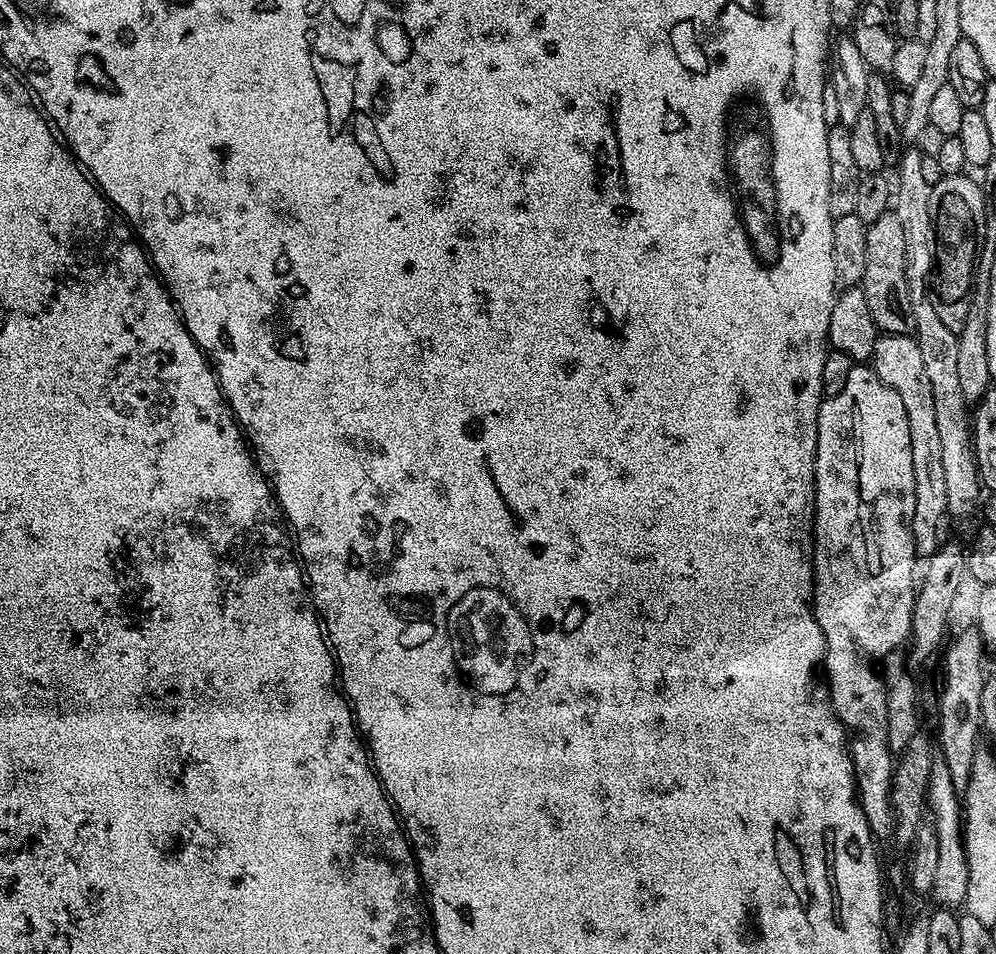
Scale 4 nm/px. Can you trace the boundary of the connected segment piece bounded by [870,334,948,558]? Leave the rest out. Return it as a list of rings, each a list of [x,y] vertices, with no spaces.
[[[877,335],[874,354],[870,361],[878,378],[895,390],[906,406],[906,422],[910,422],[910,455],[914,457],[914,542],[921,557],[928,558],[938,547],[936,535],[940,523],[948,516],[946,506],[946,474],[942,470],[942,438],[938,434],[938,417],[934,415],[934,394],[930,391],[930,381],[926,366],[922,363],[922,350],[915,335]]]

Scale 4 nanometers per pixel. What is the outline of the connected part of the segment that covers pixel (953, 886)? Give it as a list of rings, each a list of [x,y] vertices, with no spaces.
[[[943,762],[932,765],[932,773],[928,778],[926,793],[926,812],[930,817],[933,832],[936,833],[936,865],[934,866],[934,886],[930,893],[931,899],[937,900],[940,906],[963,905],[968,898],[968,855],[964,849],[964,822],[962,819],[962,796],[950,778],[950,770]]]

